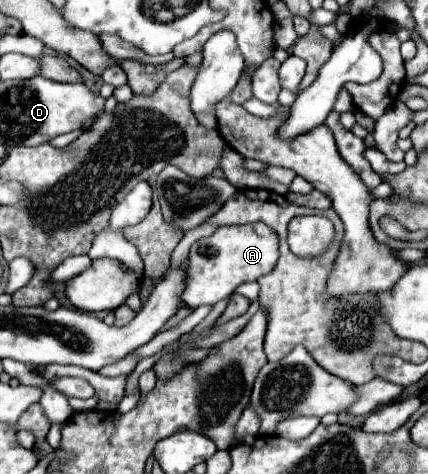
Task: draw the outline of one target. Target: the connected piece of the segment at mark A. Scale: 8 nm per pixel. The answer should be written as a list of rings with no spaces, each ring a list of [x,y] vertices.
[[[266,224],[222,226],[212,236],[198,240],[188,256],[188,286],[182,300],[190,308],[216,304],[230,298],[230,294],[244,282],[256,282],[268,274],[278,260],[278,236]]]

